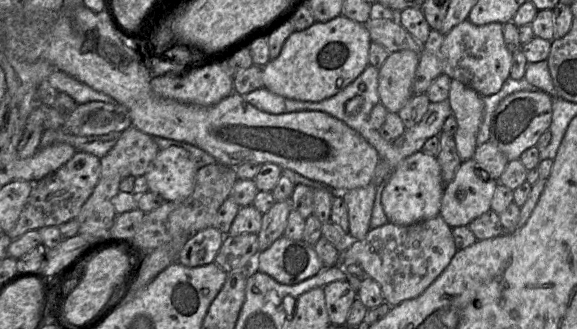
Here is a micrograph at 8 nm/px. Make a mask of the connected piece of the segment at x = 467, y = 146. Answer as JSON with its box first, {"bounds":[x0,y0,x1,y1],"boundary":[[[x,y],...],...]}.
{"bounds":[448,79,484,161],"boundary":[[[452,79],[448,99],[458,125],[454,134],[457,153],[462,161],[472,159],[478,147],[476,138],[484,115],[482,96]]]}

